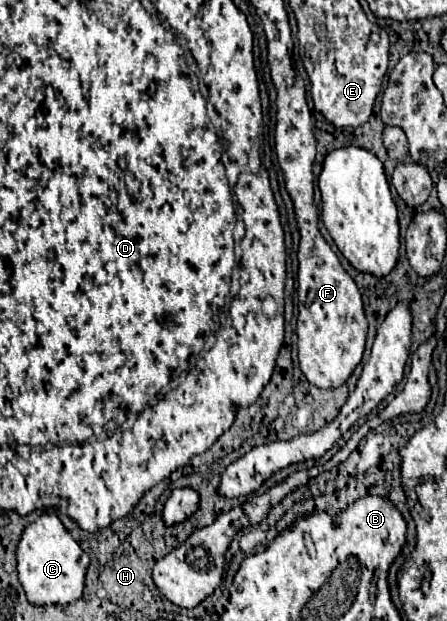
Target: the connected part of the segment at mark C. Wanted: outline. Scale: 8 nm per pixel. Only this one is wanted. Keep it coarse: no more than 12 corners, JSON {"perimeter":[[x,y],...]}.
{"perimeter":[[55,513],[19,541],[17,569],[35,605],[83,595],[89,555]]}

